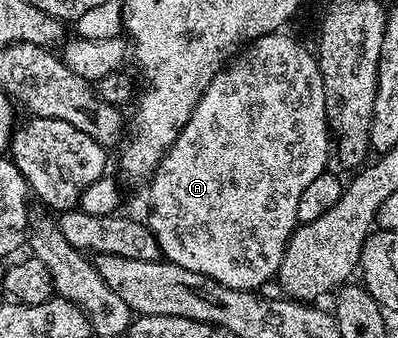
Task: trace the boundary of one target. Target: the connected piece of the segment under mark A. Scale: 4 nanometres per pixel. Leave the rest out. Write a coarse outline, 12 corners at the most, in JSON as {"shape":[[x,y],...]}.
{"shape":[[259,36],[149,186],[164,261],[276,279],[331,162],[316,53]]}

